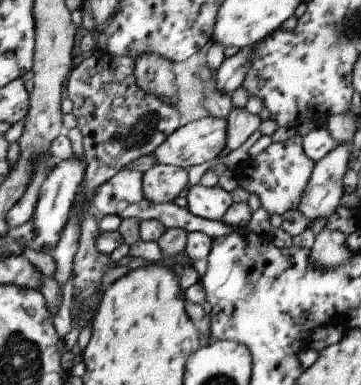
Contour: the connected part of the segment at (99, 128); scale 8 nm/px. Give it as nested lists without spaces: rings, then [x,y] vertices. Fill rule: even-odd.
[[[96,48],[94,50],[94,53],[86,60],[84,60],[78,68],[75,68],[73,72],[71,72],[69,78],[68,78],[68,86],[67,86],[67,92],[68,92],[68,98],[73,102],[74,109],[72,110],[72,114],[76,117],[78,121],[78,129],[81,131],[84,143],[84,158],[86,160],[86,176],[84,177],[85,180],[82,183],[81,190],[79,190],[79,194],[76,195],[76,202],[75,202],[75,208],[71,214],[71,218],[69,218],[69,222],[67,222],[67,226],[65,226],[65,230],[63,230],[63,236],[61,236],[61,242],[59,242],[59,246],[53,250],[53,252],[50,252],[50,255],[54,259],[55,262],[55,274],[53,274],[53,277],[57,284],[59,284],[59,288],[61,288],[61,298],[62,298],[62,290],[67,284],[67,280],[69,280],[69,276],[74,276],[74,259],[77,255],[77,250],[79,250],[79,234],[81,234],[81,212],[83,212],[83,204],[85,202],[92,202],[93,198],[95,197],[95,194],[99,192],[99,188],[107,182],[107,180],[111,180],[115,174],[119,174],[121,172],[121,168],[125,168],[127,164],[131,164],[133,160],[137,160],[137,158],[141,158],[141,156],[147,156],[153,154],[173,132],[176,132],[179,130],[179,128],[182,128],[181,123],[181,112],[179,112],[179,108],[177,104],[167,104],[165,100],[161,100],[159,96],[155,96],[153,92],[145,92],[141,86],[139,86],[139,82],[137,82],[137,76],[135,76],[135,58],[132,58],[129,55],[124,55],[123,57],[115,56],[114,54],[105,52],[99,48]]]

